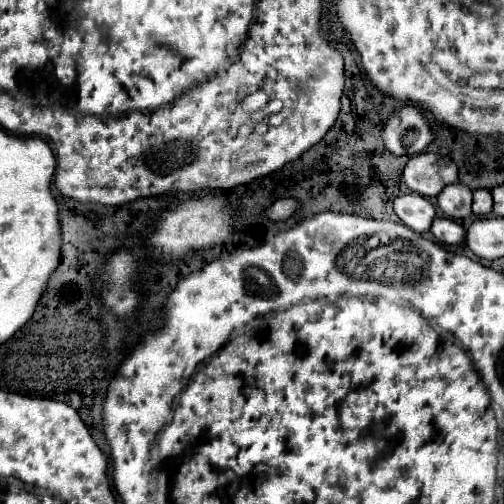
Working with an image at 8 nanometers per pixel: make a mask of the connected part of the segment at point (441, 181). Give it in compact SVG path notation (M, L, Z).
M422 152L408 160L404 168L404 182L420 196L438 196L444 186L458 182L458 168L448 156Z

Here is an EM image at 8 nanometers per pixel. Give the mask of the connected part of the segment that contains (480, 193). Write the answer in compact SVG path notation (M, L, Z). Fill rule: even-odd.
M476 190L474 192L474 204L472 212L476 216L486 216L492 212L492 194L488 190Z

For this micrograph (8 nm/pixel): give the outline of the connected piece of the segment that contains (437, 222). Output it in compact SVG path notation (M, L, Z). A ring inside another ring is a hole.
M434 218L430 232L440 244L446 244L446 246L460 244L464 240L464 228L450 218Z

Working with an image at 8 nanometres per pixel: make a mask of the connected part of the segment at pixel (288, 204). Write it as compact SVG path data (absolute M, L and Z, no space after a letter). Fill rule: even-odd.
M284 198L284 200L276 200L270 208L266 208L264 216L268 220L278 222L278 220L286 220L296 208L298 208L298 202L294 198Z

